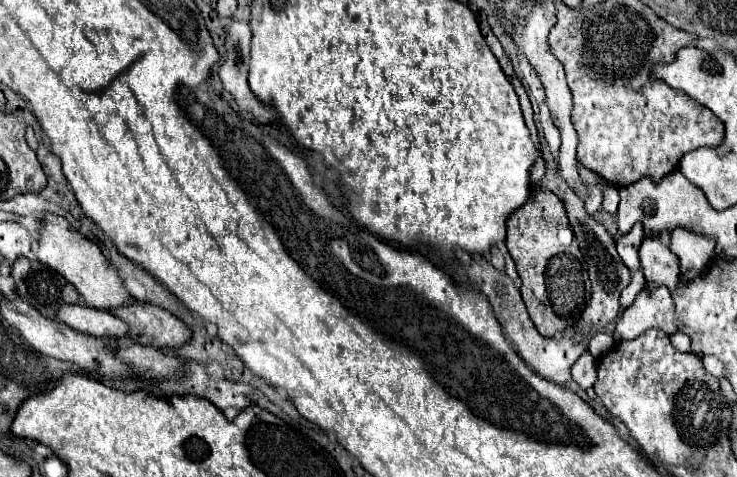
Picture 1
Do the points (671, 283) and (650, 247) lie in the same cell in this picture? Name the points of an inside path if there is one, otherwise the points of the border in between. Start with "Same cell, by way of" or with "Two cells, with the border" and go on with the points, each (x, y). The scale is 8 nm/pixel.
Same cell, by way of (674, 265)

